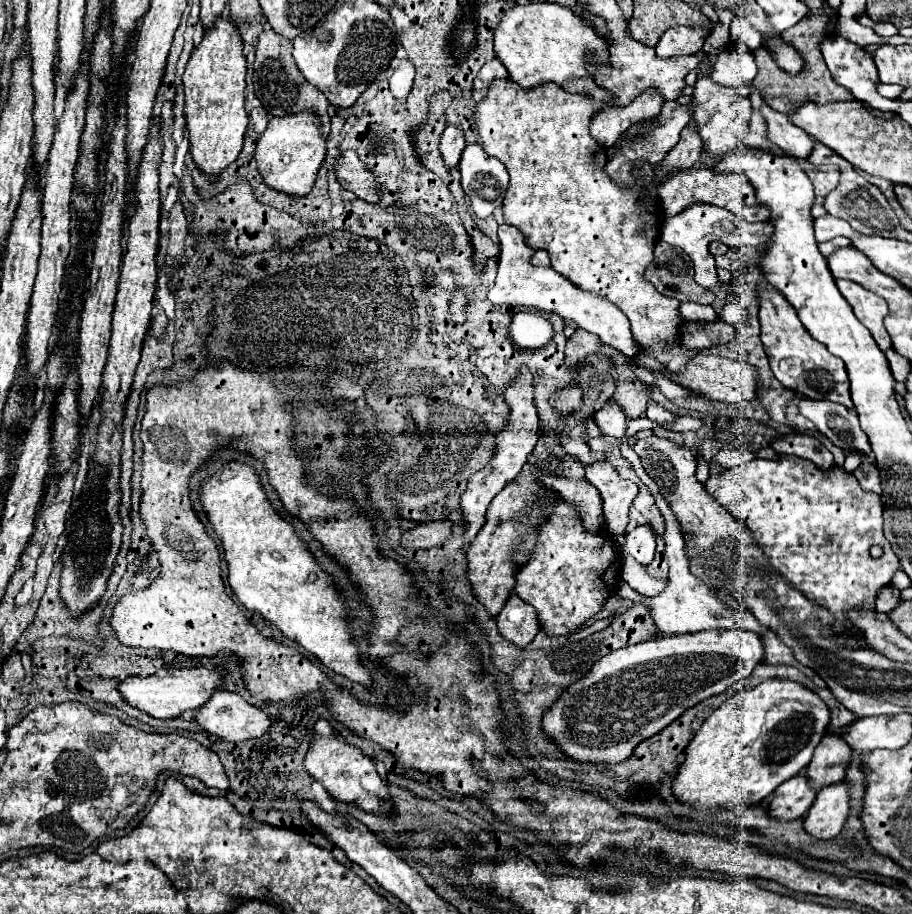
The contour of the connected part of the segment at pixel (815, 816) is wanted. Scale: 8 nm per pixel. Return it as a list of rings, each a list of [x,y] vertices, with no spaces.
[[[839,782],[817,792],[817,798],[813,800],[809,812],[803,818],[803,830],[809,836],[829,840],[841,832],[841,826],[849,812],[847,790],[849,786]]]

